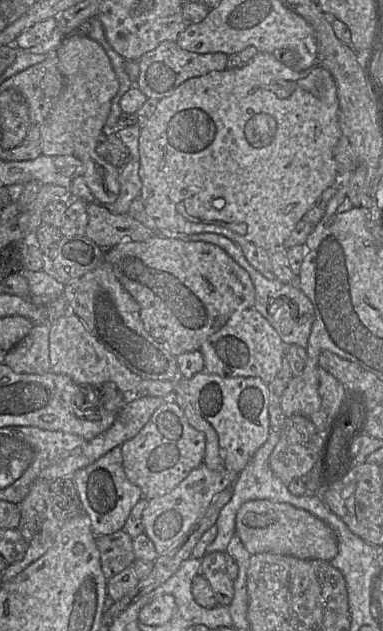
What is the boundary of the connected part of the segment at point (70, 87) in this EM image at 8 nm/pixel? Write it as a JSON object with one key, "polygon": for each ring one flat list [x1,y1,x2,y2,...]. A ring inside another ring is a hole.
{"polygon":[[84,32,65,37,56,50,57,66,63,79,63,88,41,127,41,148,44,156,71,155,81,160,86,171,83,175,96,201,114,203,120,193,119,169,108,163,96,152,96,145,108,118,111,101,119,89,119,81,104,48]]}

